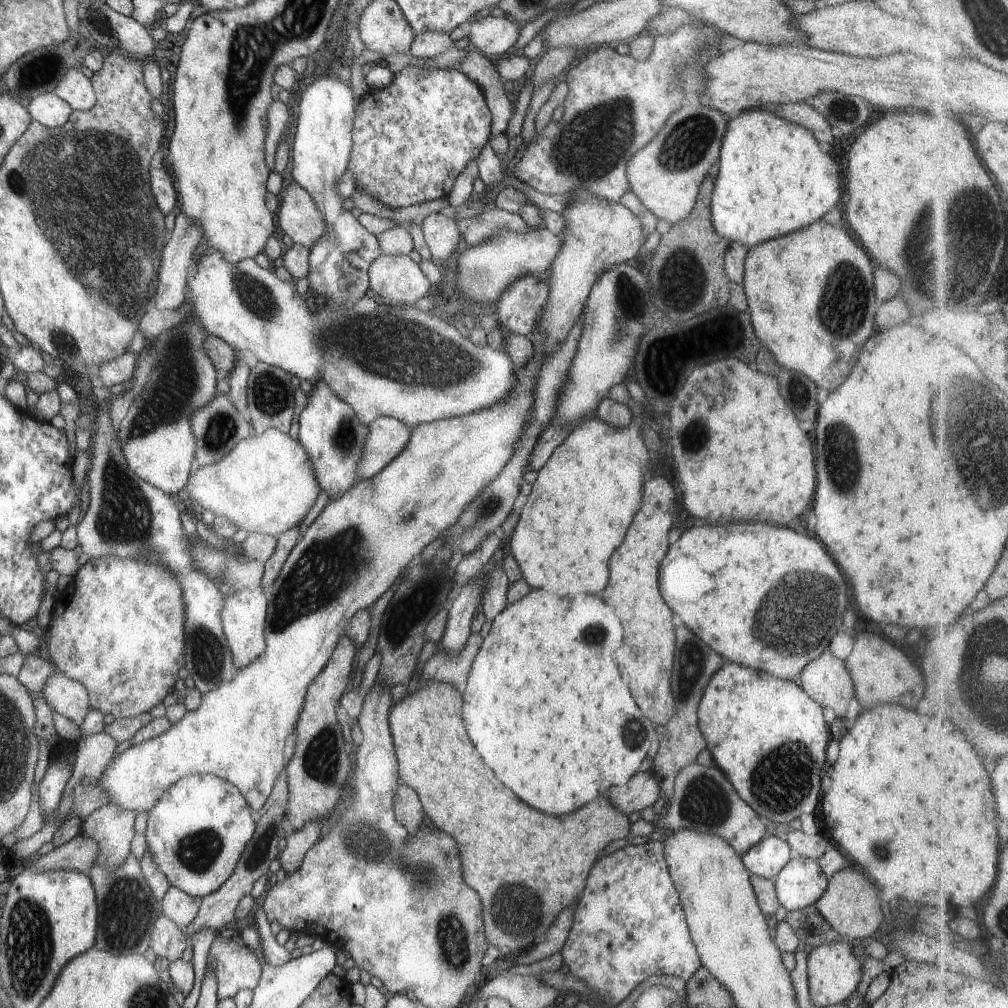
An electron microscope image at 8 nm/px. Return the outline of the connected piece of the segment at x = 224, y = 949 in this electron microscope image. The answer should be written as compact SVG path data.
M253 913L247 915L241 920L231 920L225 926L216 930L214 938L210 944L209 952L207 952L207 966L206 968L213 968L215 974L216 985L216 1000L223 1000L224 998L233 998L239 990L249 989L252 991L259 977L261 976L261 966L263 962L260 956L254 950L247 947L240 938L239 933L243 928L256 927L256 921L253 918Z

